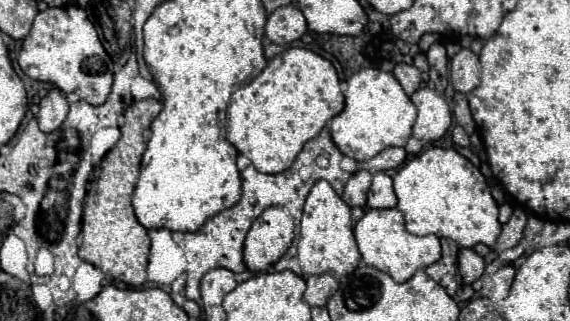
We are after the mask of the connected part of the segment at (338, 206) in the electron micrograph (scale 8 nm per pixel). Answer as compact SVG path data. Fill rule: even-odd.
M316 180L306 198L304 216L300 222L298 260L308 276L330 272L332 276L340 278L350 274L358 266L360 252L354 240L352 208L334 192L334 188L326 180Z

